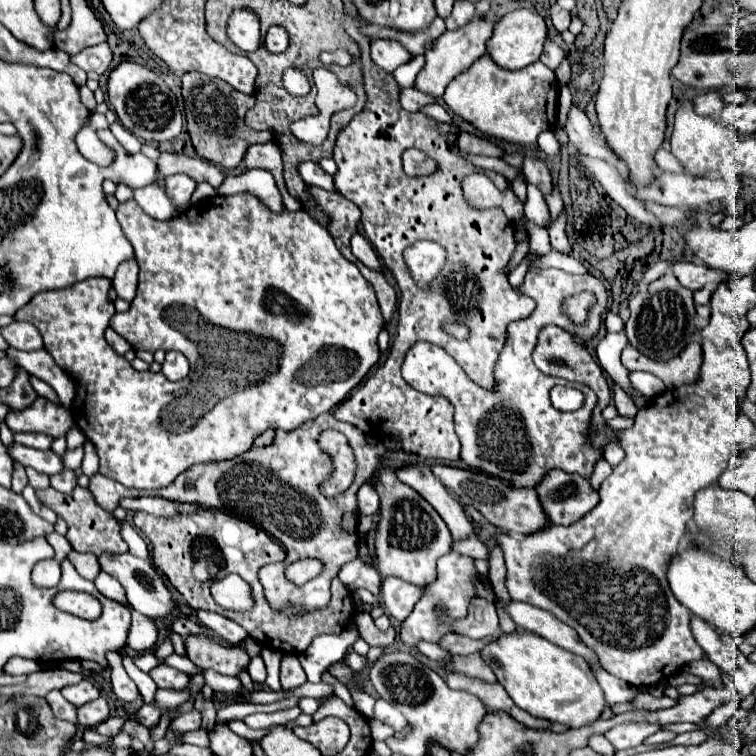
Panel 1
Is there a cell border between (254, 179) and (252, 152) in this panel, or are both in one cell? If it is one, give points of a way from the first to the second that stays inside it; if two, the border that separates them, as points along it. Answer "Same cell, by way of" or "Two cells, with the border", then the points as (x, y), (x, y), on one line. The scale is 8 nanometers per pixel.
Two cells, with the border (248, 171), (263, 169), (273, 175), (275, 184), (282, 196), (284, 209)

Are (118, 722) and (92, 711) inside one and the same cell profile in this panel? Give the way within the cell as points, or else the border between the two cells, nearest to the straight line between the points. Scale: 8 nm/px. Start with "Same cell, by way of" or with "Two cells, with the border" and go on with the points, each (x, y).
Two cells, with the border (95, 727), (97, 727), (103, 721), (107, 720), (112, 713)

